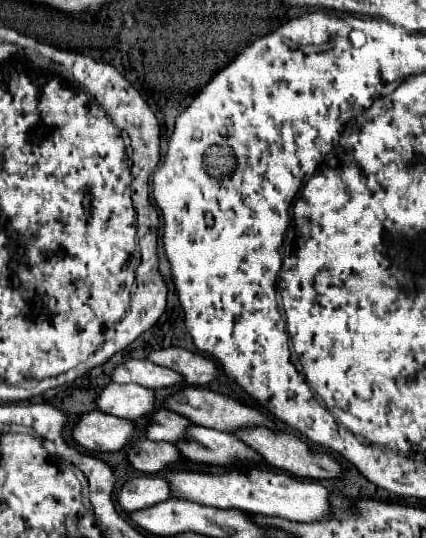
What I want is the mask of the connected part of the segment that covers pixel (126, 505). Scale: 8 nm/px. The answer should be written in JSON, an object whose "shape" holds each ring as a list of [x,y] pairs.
{"shape":[[[138,476],[138,478],[130,478],[122,486],[118,494],[118,504],[126,512],[136,512],[170,498],[174,498],[174,494],[168,480],[160,476]]]}

